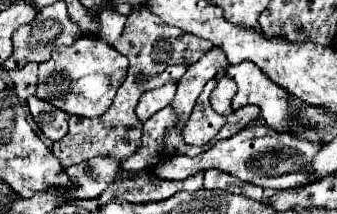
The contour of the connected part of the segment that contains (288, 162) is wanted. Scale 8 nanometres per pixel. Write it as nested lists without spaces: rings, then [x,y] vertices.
[[[247,126],[235,136],[227,140],[219,140],[211,150],[203,152],[201,156],[171,156],[167,160],[161,160],[149,174],[149,178],[161,178],[161,180],[183,180],[197,172],[205,172],[209,168],[233,174],[235,178],[241,178],[241,182],[255,184],[261,188],[273,188],[273,190],[287,190],[295,186],[303,186],[311,174],[309,164],[321,144],[313,144],[307,140],[293,138],[285,132],[275,132],[269,126]]]

